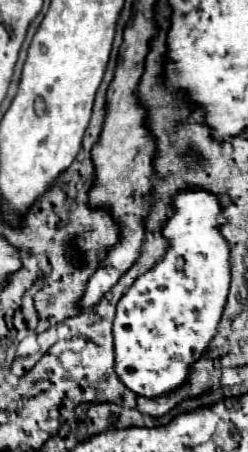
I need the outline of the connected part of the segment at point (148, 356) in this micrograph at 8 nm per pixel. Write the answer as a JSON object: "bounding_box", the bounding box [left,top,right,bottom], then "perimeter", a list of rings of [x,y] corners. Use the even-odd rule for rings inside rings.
{"bounding_box":[113,190,231,398],"perimeter":[[[179,190],[171,200],[171,216],[161,228],[161,234],[165,234],[167,252],[151,270],[141,274],[117,302],[113,320],[115,372],[121,382],[139,396],[159,398],[181,386],[189,376],[189,366],[201,358],[217,332],[231,282],[229,244],[219,230],[221,212],[221,196],[209,190]]]}

